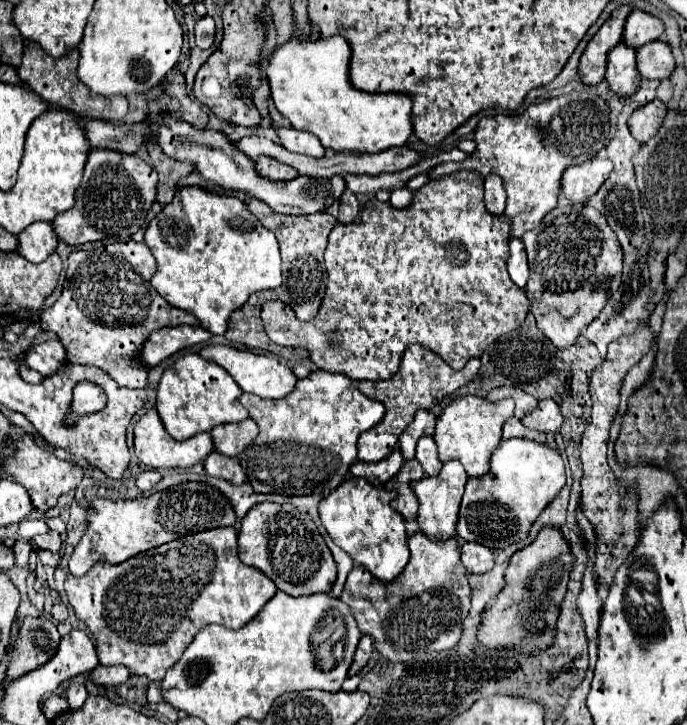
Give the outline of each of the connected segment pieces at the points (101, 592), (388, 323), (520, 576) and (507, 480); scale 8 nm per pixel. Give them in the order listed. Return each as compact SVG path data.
M213 528L213 530L205 530L205 532L197 532L189 538L179 538L179 540L173 540L169 544L163 544L163 546L157 546L153 550L147 550L147 552L141 552L121 564L109 564L109 562L95 562L95 566L83 574L83 578L77 578L73 574L67 576L65 580L65 594L67 594L67 600L69 604L73 606L75 614L79 620L83 620L89 630L93 632L93 636L97 638L97 650L109 650L109 666L127 666L131 674L137 674L137 676L147 676L149 680L163 680L165 678L165 672L169 668L173 668L177 664L177 660L183 656L185 648L193 642L195 634L205 626L205 624L221 624L221 626L227 626L231 630L237 630L237 628L243 628L251 618L257 616L257 612L269 602L269 598L277 592L277 586L273 586L273 580L267 578L265 574L261 574L261 570L257 568L251 568L251 566L245 566L239 556L237 556L237 530L235 528Z
M459 170L459 172L453 172L451 176L441 176L439 180L427 182L423 188L419 188L415 192L413 204L405 210L395 210L389 202L379 202L377 198L371 198L371 202L361 212L359 222L337 224L329 234L329 244L325 250L329 282L327 282L325 298L321 302L317 316L309 322L299 322L297 316L293 314L291 306L287 306L285 302L279 302L279 300L267 300L261 306L261 320L263 320L265 334L281 346L307 348L311 354L311 360L317 364L317 368L327 370L327 372L345 374L351 380L389 380L399 370L401 356L403 356L405 348L411 344L421 344L425 348L435 350L451 368L461 370L469 358L479 358L493 340L519 328L529 314L531 302L529 302L527 294L519 286L513 286L513 282L509 282L509 272L505 266L505 258L509 258L509 238L511 238L511 234L509 234L509 222L505 222L505 214L493 216L487 212L487 208L483 204L483 176L477 172L471 172L471 170Z
M545 528L537 538L517 550L505 570L505 586L497 600L485 608L477 640L487 648L521 648L527 654L547 650L557 634L555 622L567 592L573 554L565 536L555 528Z
M527 438L503 440L491 456L489 474L467 480L457 534L463 540L479 542L491 550L523 540L537 516L547 508L547 504L559 494L563 486L565 464L557 450Z

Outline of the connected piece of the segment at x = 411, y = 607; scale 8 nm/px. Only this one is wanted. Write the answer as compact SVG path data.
M417 532L409 536L409 550L411 550L411 560L397 580L389 584L379 582L377 578L371 576L369 570L365 570L363 566L355 566L349 572L341 594L341 600L345 600L347 606L351 608L361 634L369 634L373 638L375 648L391 662L409 662L419 652L443 652L453 648L461 638L463 630L461 624L469 614L469 602L471 602L471 588L467 584L465 566L461 566L459 546L453 538L433 542L423 532Z

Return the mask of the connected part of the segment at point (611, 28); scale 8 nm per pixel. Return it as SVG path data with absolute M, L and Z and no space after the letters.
M617 6L613 14L605 20L605 24L599 28L599 32L591 38L587 44L581 62L579 62L579 74L581 82L585 84L599 84L605 78L605 66L607 66L607 54L611 48L615 48L623 40L623 28L625 20L631 14L633 6Z

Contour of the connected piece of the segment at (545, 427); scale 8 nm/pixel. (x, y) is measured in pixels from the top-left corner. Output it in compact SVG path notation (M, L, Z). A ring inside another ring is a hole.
M541 400L533 412L529 412L521 420L527 428L531 430L541 430L541 432L557 432L563 424L563 416L555 400Z

